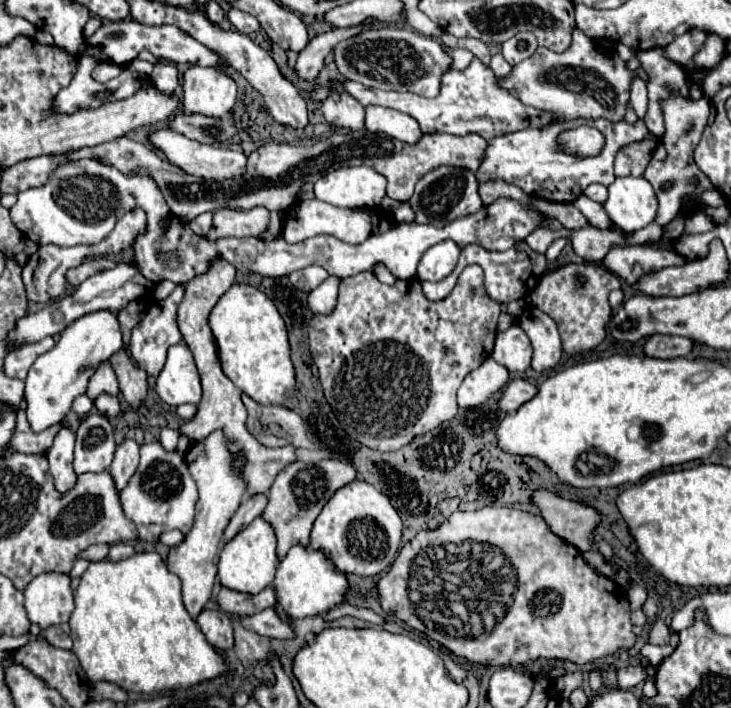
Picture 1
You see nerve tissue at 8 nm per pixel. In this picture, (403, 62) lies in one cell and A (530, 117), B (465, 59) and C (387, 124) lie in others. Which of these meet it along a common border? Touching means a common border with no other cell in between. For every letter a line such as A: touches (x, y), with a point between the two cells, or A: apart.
A: touches (401, 91)
B: touches (450, 55)
C: apart

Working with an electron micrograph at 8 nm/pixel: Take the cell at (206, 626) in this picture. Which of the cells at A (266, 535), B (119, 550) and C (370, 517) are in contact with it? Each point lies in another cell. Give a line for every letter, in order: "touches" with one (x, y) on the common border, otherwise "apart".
A: apart
B: apart
C: apart

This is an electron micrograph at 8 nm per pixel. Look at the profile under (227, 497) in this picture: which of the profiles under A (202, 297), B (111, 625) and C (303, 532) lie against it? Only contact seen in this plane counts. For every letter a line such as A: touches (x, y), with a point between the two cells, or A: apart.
A: touches (230, 456)
B: touches (180, 590)
C: apart

